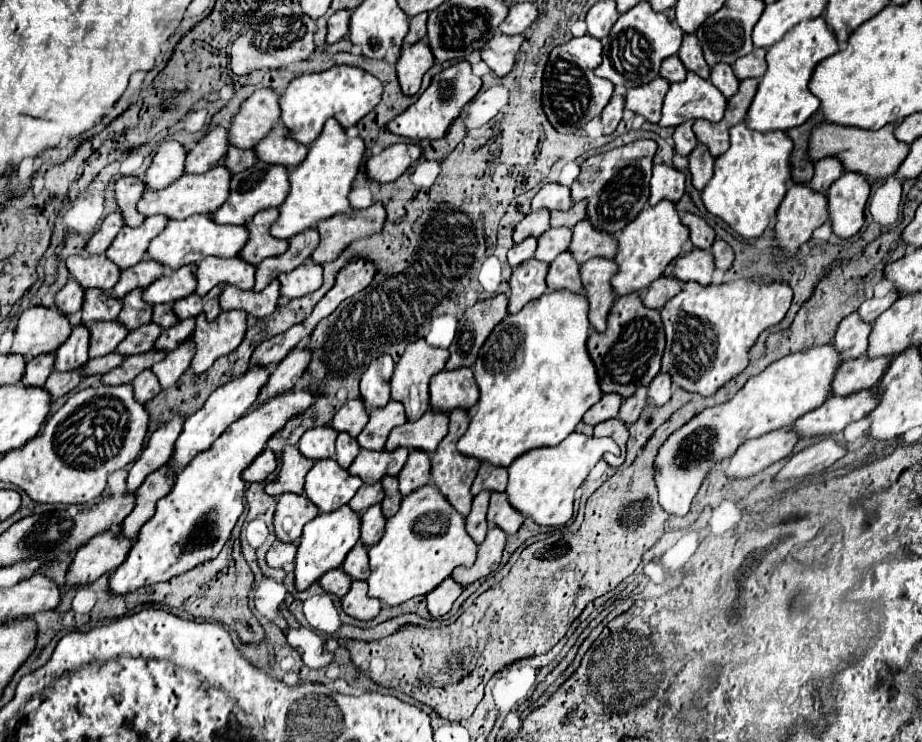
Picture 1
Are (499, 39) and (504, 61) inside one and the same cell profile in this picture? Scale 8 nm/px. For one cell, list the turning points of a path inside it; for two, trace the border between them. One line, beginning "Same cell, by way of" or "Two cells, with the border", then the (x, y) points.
Same cell, by way of (502, 59)

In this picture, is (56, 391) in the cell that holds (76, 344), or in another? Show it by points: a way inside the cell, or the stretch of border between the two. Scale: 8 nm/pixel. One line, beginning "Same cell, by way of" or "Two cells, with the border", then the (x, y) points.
Two cells, with the border (55, 369), (59, 370), (60, 372), (67, 372), (74, 371), (75, 369), (81, 368), (83, 365), (85, 365)

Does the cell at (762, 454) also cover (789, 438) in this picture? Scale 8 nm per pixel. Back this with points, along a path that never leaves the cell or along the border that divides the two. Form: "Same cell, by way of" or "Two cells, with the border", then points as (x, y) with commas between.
Same cell, by way of (767, 448)

